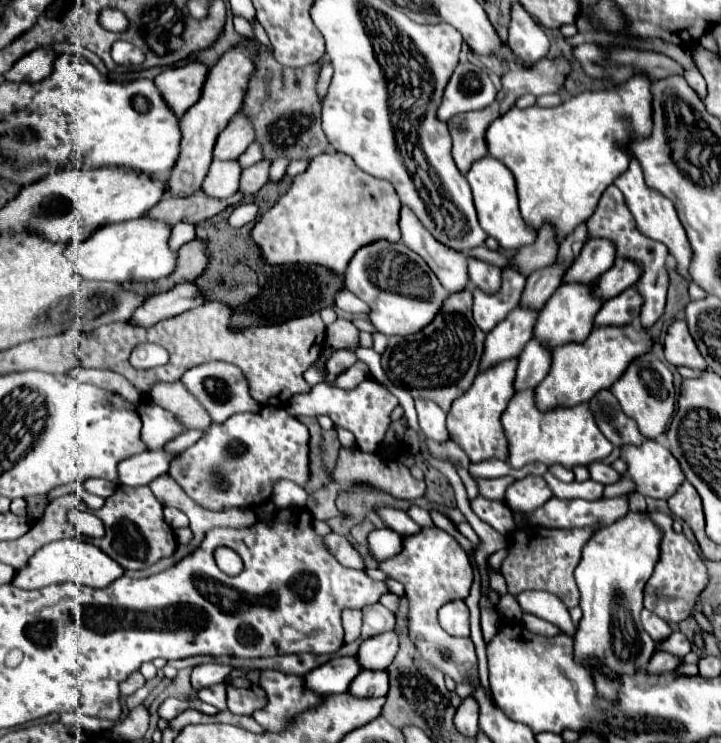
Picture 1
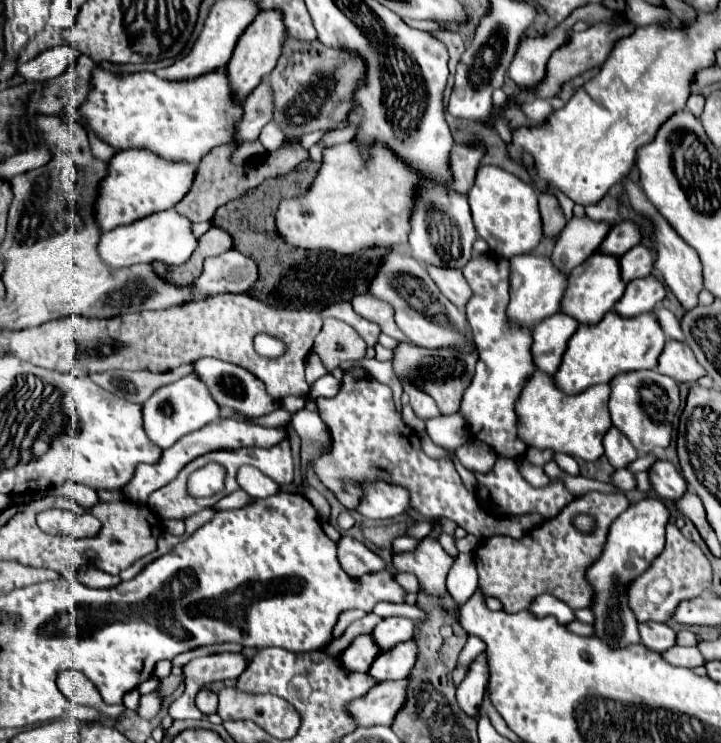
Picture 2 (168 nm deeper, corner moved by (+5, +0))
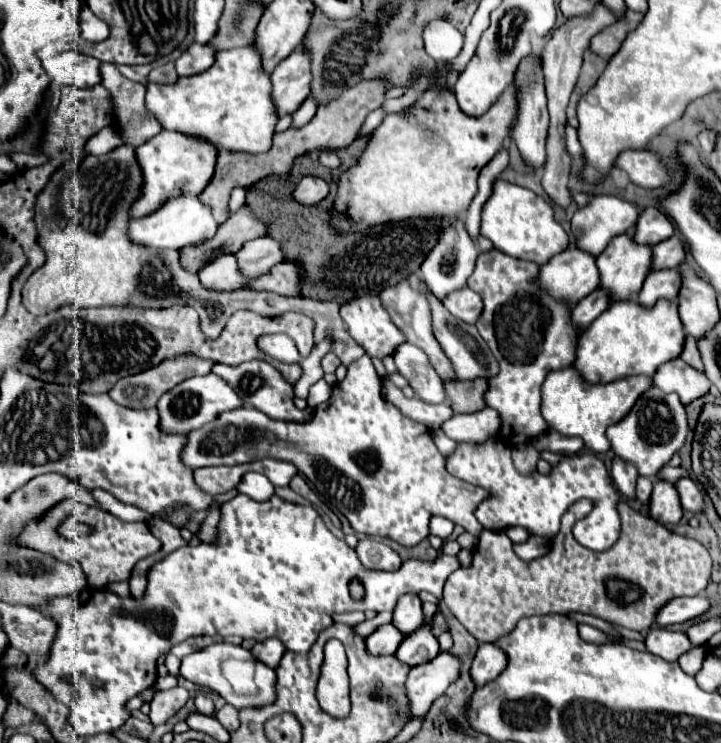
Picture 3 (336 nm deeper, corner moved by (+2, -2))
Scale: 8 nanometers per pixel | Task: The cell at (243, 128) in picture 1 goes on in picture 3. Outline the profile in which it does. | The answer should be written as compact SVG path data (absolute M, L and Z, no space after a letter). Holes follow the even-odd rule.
M296 49L288 55L270 75L272 79L272 103L276 117L290 115L308 97L310 89L310 55Z

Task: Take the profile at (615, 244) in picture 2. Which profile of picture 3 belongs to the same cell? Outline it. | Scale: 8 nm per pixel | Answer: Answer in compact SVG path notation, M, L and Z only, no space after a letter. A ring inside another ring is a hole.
M648 207L648 209L640 211L632 239L638 245L650 245L652 247L652 245L656 245L672 235L674 235L672 221L658 207Z

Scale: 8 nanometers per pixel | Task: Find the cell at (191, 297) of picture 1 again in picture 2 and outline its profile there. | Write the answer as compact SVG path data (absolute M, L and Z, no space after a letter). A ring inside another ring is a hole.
M229 249L227 253L207 259L201 277L197 277L193 285L195 285L195 295L201 299L203 295L213 295L213 293L245 293L247 289L251 289L251 285L257 279L259 279L259 271L255 261L251 261L251 257L245 257L237 249Z

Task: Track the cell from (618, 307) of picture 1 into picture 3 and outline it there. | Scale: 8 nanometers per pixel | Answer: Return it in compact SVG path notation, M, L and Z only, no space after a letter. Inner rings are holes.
M676 269L652 271L644 279L644 285L638 293L638 303L642 307L654 307L658 299L676 299L680 291L680 275Z

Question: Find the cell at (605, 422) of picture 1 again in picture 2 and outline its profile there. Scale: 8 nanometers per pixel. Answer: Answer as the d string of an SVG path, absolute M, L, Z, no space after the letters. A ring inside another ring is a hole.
M615 427L609 429L609 433L603 439L603 445L605 457L613 465L613 469L625 469L631 461L637 459L637 449L633 449L627 437L623 437L623 433L619 433Z

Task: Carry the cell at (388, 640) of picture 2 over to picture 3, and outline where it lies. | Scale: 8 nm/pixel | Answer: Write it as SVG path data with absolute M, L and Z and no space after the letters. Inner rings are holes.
M402 595L402 599L398 599L398 605L392 613L392 625L402 635L410 635L424 625L424 613L418 595Z

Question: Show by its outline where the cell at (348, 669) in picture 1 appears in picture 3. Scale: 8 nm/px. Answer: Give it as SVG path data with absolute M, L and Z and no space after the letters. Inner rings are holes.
M382 625L378 627L372 635L368 635L366 641L366 651L370 655L394 655L398 645L402 643L402 633L392 627L392 625Z

